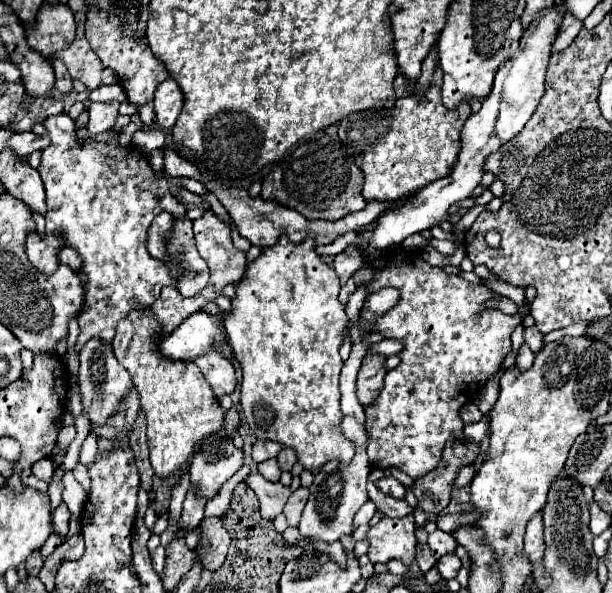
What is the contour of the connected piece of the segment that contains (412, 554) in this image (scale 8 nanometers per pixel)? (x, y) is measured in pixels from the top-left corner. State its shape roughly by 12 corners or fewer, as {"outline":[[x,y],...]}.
{"outline":[[414,518],[370,528],[370,562],[416,558]]}

